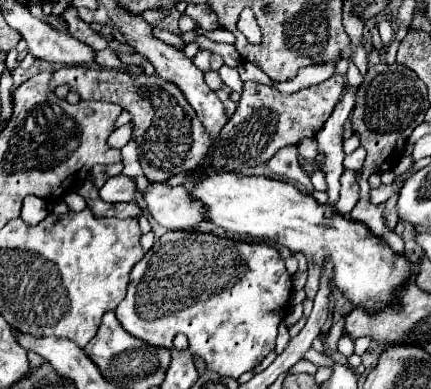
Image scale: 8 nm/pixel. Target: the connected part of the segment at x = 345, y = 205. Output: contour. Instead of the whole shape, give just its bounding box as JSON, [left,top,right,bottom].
[337,170,359,216]

